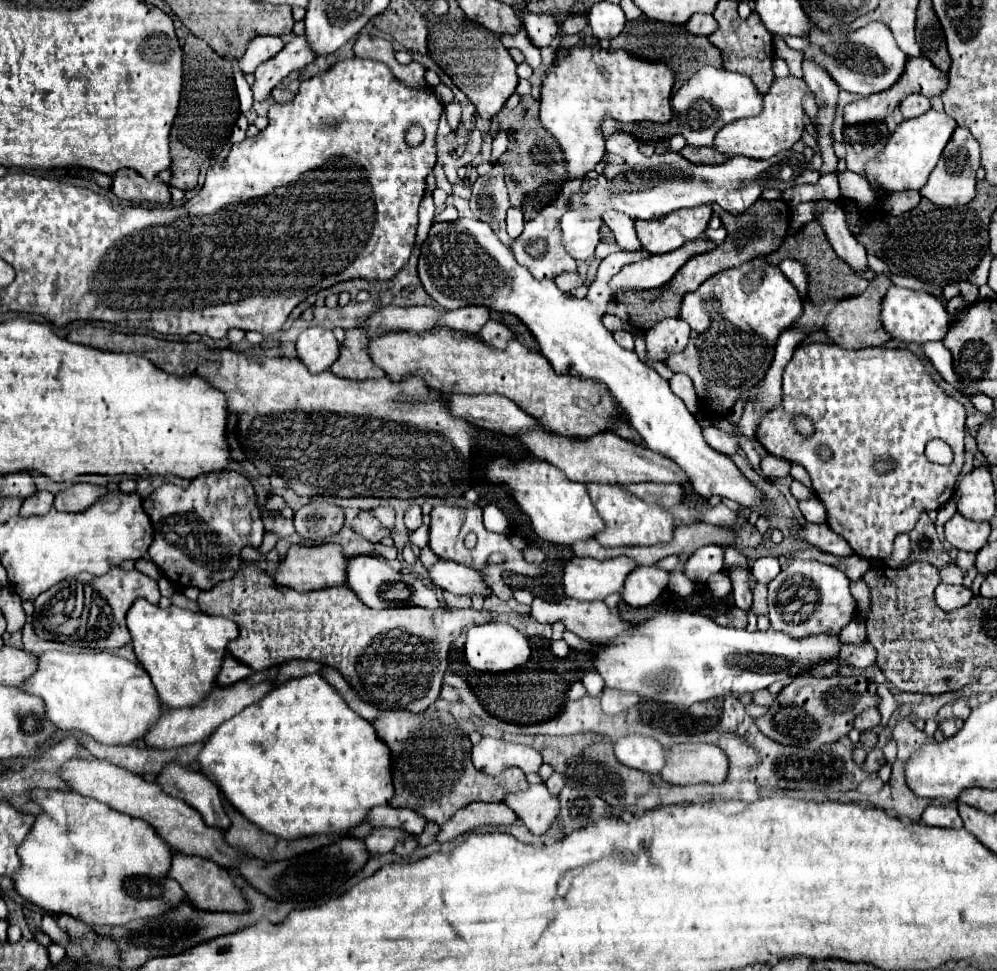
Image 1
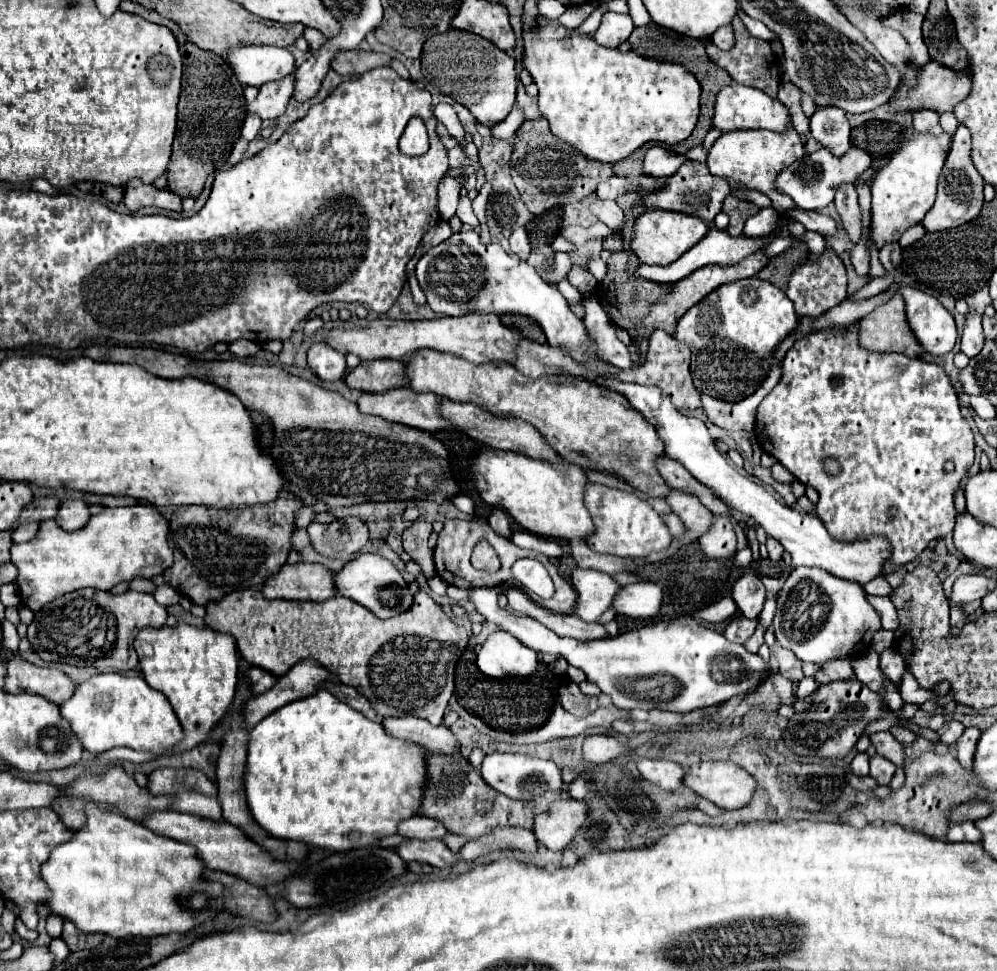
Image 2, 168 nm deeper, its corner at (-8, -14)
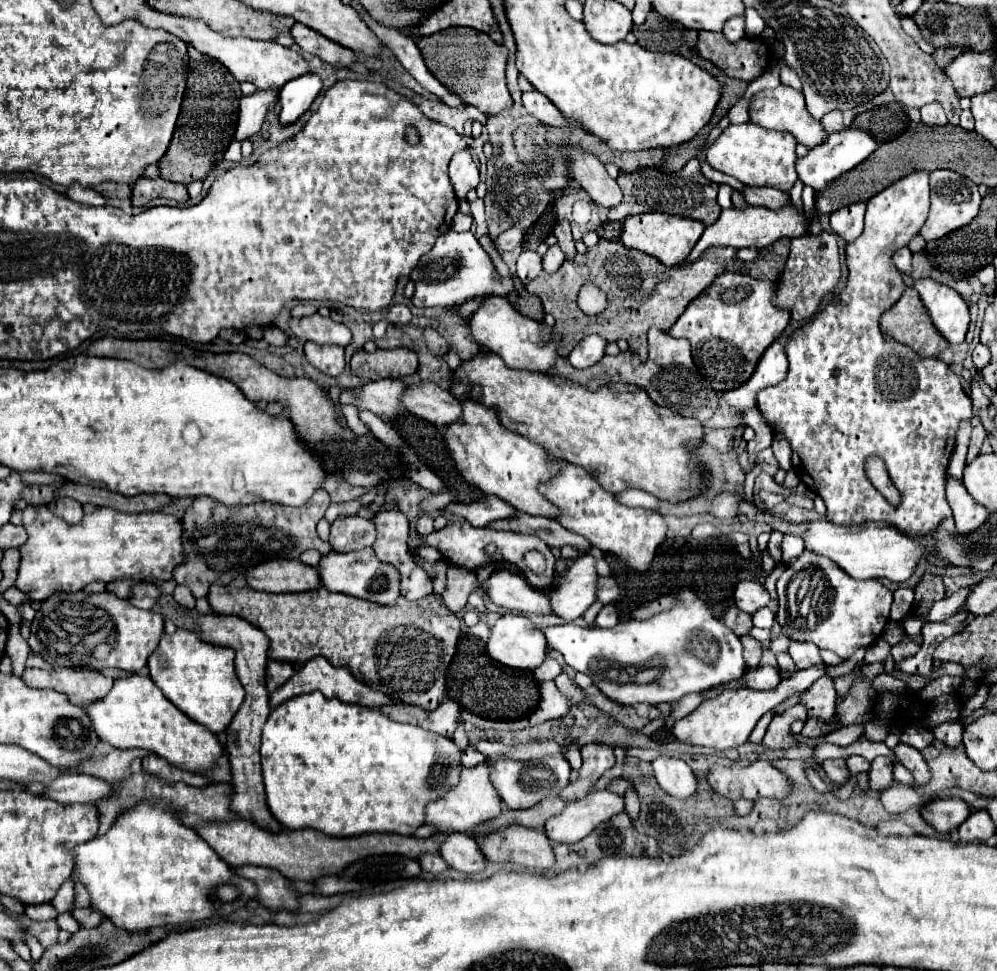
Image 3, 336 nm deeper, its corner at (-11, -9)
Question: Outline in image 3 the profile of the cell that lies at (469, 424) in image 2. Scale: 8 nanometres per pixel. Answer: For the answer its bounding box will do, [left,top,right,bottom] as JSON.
[402,381,462,427]

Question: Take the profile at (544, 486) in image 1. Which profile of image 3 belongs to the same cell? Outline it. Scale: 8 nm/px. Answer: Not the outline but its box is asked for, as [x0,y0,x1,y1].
[444,383,560,519]

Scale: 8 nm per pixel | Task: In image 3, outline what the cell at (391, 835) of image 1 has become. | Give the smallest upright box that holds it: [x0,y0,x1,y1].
[438,833,486,873]

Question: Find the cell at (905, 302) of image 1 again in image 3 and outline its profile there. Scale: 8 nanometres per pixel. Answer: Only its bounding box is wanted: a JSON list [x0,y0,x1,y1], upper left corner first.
[914,279,970,345]

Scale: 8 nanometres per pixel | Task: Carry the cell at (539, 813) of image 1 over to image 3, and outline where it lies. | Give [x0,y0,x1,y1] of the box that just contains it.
[546,791,624,843]

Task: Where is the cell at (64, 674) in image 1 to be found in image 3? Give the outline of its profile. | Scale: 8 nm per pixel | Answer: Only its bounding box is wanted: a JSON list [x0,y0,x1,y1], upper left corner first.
[84,675,222,771]

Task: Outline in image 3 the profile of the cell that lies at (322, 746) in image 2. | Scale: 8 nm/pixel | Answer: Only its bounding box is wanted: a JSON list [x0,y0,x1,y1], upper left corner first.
[260,691,460,837]

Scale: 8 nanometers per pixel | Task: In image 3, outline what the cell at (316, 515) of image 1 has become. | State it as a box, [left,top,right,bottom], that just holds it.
[330,517,376,553]

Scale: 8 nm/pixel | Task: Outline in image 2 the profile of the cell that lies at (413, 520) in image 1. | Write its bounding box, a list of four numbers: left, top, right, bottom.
[403,520,433,574]

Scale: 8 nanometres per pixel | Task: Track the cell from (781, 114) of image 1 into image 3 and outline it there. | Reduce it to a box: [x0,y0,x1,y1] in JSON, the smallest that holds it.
[706,121,796,193]

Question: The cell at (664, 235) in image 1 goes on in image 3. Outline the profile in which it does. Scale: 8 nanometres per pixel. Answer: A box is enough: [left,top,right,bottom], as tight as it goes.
[620,213,704,267]

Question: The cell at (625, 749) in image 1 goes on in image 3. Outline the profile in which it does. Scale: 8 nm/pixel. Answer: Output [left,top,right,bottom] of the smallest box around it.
[652,757,696,799]

